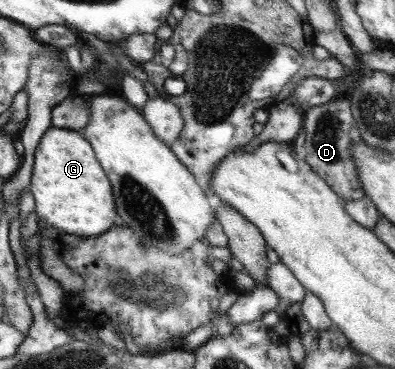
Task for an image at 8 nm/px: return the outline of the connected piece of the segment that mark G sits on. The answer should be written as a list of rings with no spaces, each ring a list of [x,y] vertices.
[[[50,126],[41,135],[36,150],[37,152],[33,152],[28,190],[33,196],[35,215],[40,226],[48,224],[60,234],[87,238],[103,234],[117,223],[110,182],[101,170],[101,165],[97,164],[97,160],[93,158],[91,145],[80,132]]]

